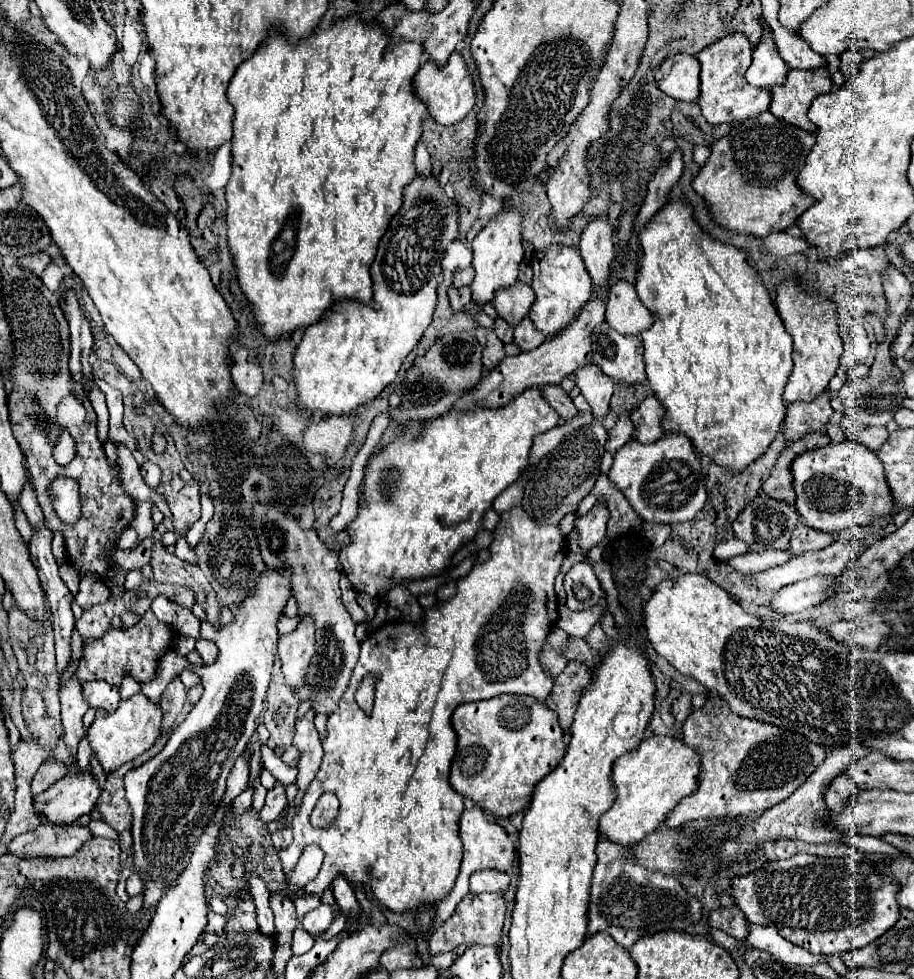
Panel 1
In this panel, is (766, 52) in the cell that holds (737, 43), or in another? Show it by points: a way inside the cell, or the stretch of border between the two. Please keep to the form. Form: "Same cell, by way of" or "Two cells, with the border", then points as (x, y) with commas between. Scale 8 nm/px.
Two cells, with the border (754, 50), (753, 62), (749, 69), (746, 70), (745, 79), (753, 87), (770, 90)

